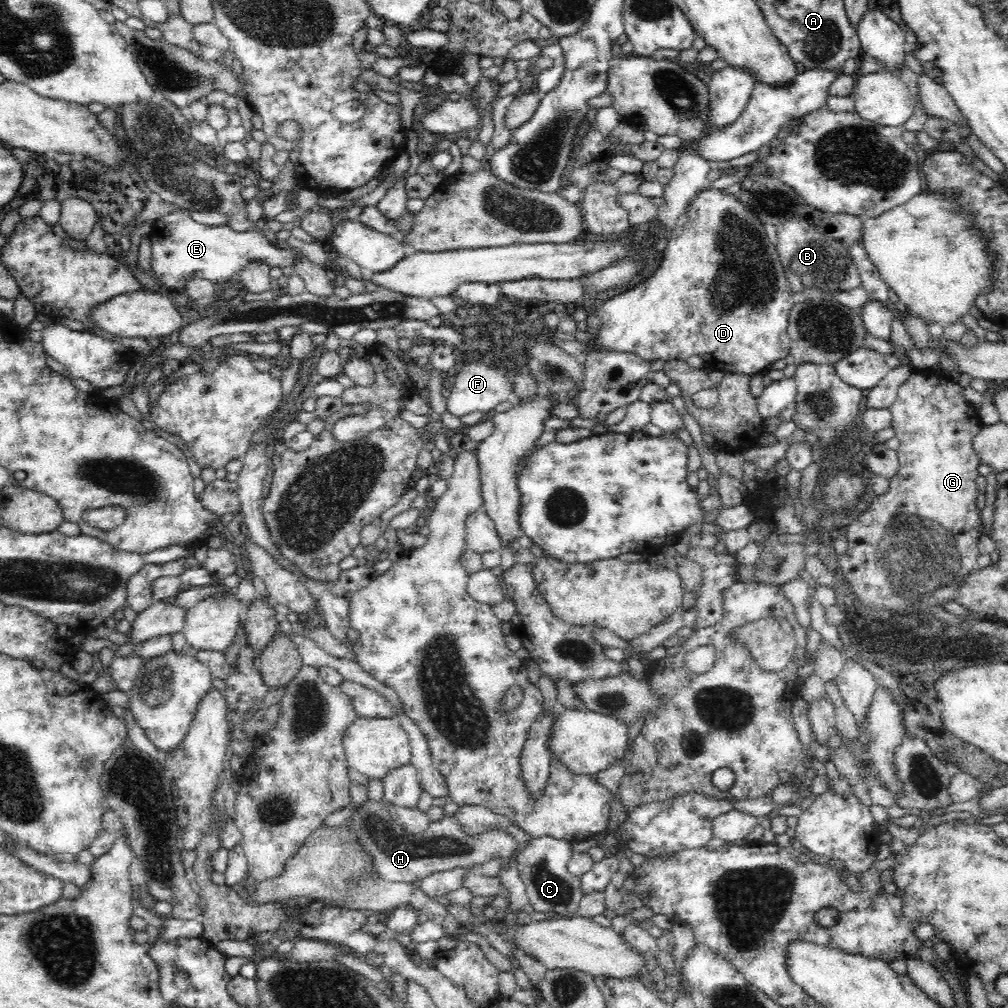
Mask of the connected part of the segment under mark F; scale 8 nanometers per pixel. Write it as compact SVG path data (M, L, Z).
M492 358L490 364L478 360L475 362L466 362L466 364L454 376L454 386L447 397L447 411L452 416L464 416L470 412L487 413L494 409L500 402L512 401L515 403L517 398L510 382L510 374L506 371L506 366L500 362L494 362Z

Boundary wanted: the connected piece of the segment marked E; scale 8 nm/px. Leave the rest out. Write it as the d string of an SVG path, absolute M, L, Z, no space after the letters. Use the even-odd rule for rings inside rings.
M179 208L175 212L158 218L148 234L152 250L151 270L155 280L168 288L182 288L190 278L208 280L215 284L226 284L237 277L240 270L248 264L268 264L290 271L300 257L309 257L306 253L290 248L282 250L264 237L262 231L240 232L228 225L208 226L195 222L190 217L192 209Z

